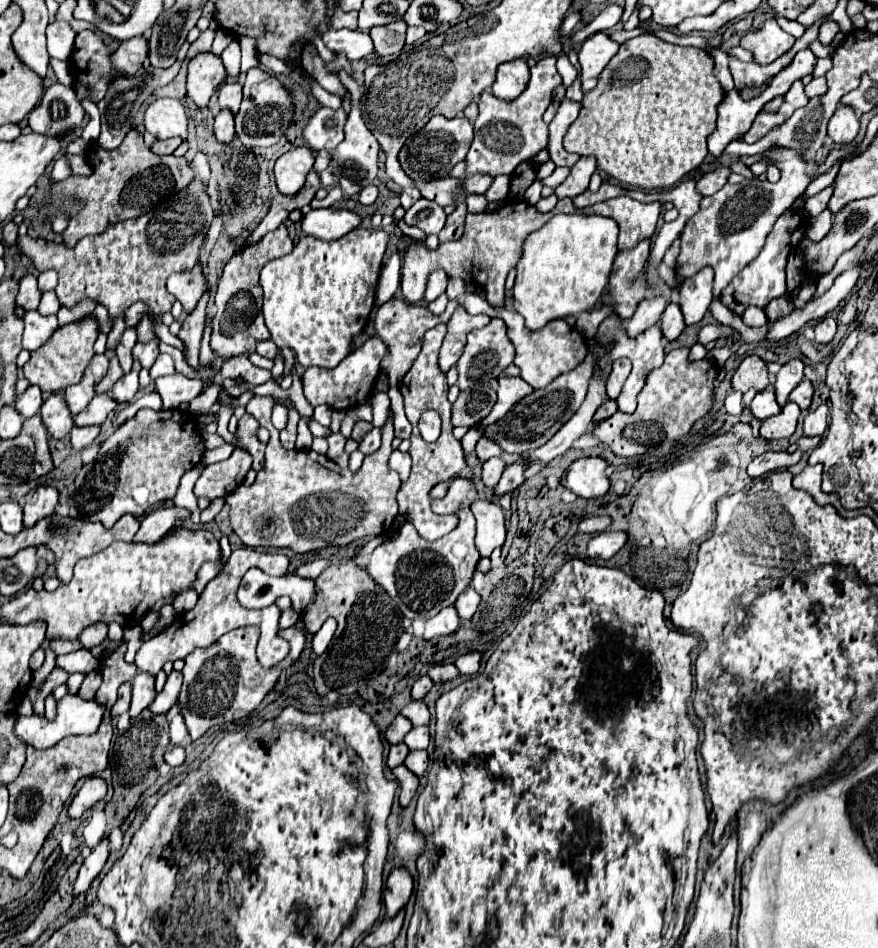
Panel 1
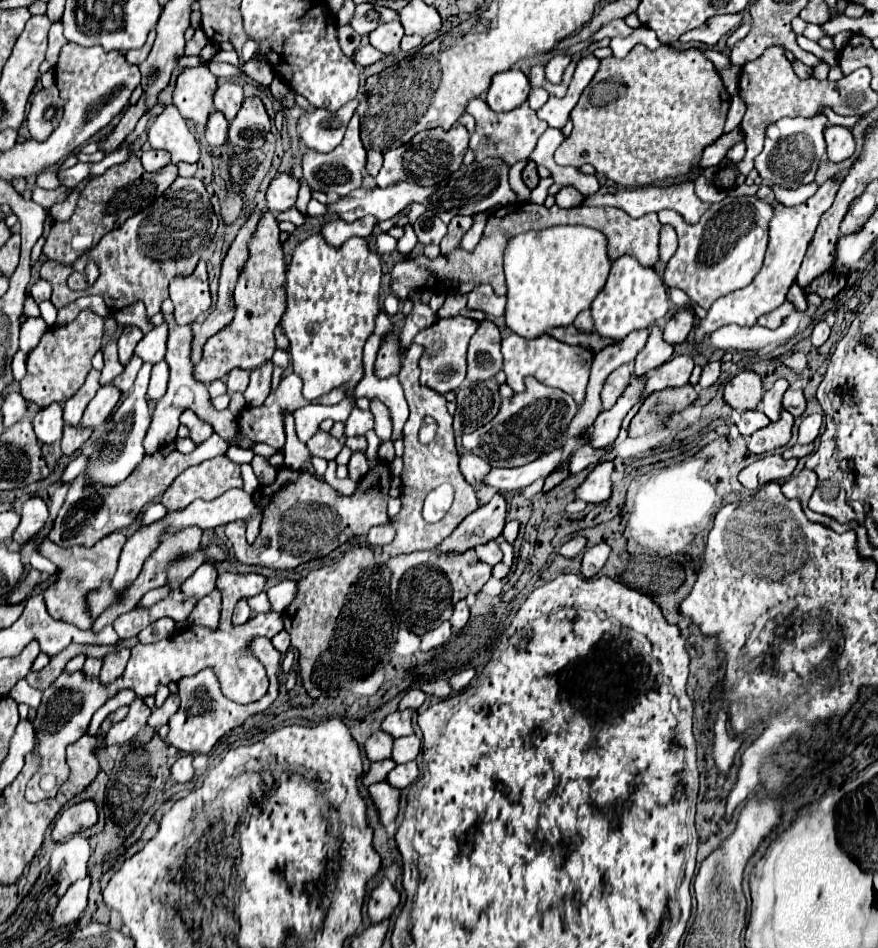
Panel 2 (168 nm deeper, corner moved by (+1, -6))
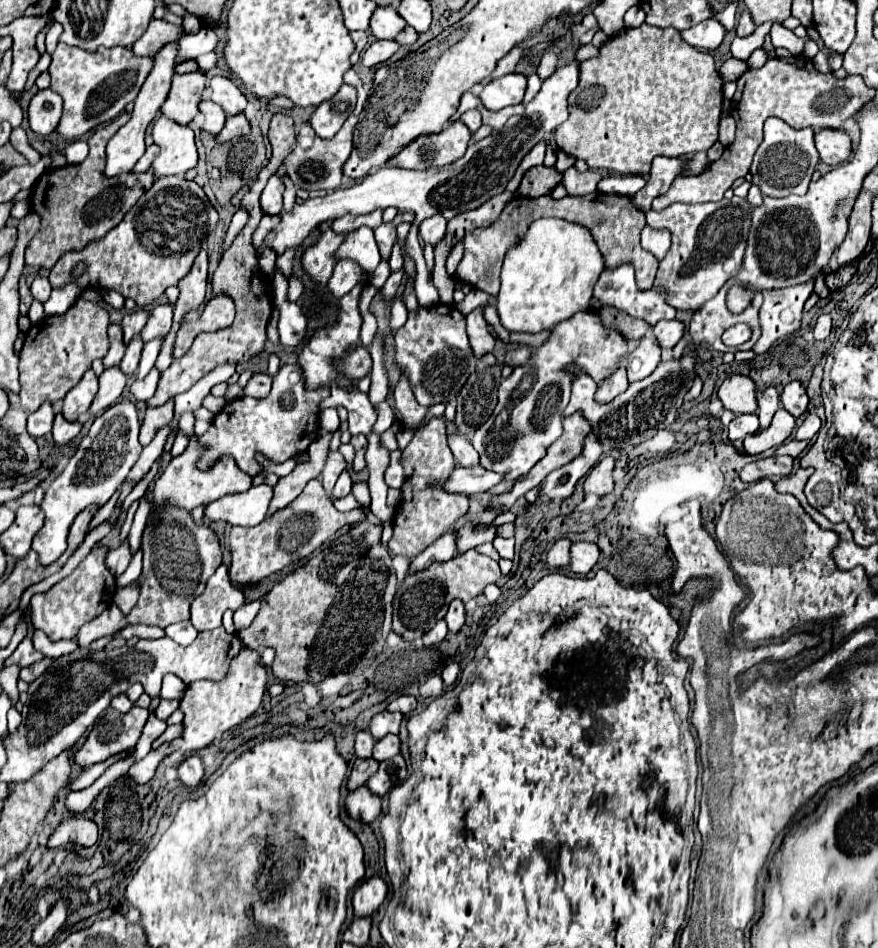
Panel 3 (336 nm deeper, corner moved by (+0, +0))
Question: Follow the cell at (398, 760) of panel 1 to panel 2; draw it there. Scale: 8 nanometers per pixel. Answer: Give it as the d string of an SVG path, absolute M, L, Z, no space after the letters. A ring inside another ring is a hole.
M385 759L385 761L375 761L371 765L371 769L363 775L363 783L365 785L373 785L373 783L379 783L379 781L385 781L385 777L389 775L389 771L395 767L397 763L393 759Z

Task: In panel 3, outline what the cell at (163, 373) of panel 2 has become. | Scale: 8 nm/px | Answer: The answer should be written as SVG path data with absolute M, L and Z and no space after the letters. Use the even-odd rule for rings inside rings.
M152 369L144 379L136 379L132 385L130 385L130 395L134 401L148 401L154 391L156 391L156 385L158 385L158 379L160 379L160 373L156 369Z

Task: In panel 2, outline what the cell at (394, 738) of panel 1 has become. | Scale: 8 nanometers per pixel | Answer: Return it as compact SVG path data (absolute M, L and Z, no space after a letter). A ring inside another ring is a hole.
M377 731L373 733L367 743L365 743L365 751L367 751L367 757L371 761L379 761L379 759L387 759L391 757L391 751L393 751L393 737L389 737L385 731Z

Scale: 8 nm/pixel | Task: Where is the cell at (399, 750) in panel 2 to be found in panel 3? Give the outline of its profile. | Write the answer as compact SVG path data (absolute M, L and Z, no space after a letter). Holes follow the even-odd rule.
M386 735L384 739L374 743L372 759L386 761L386 759L392 759L394 755L398 755L398 753L400 753L400 739L398 739L398 735Z

